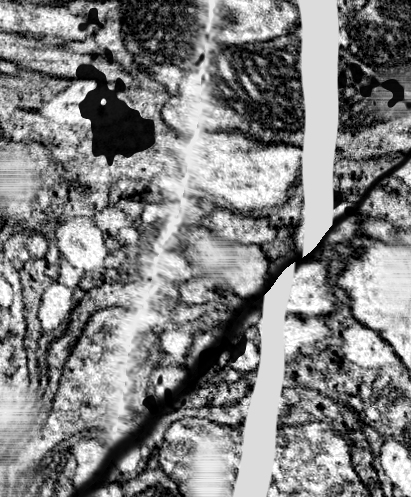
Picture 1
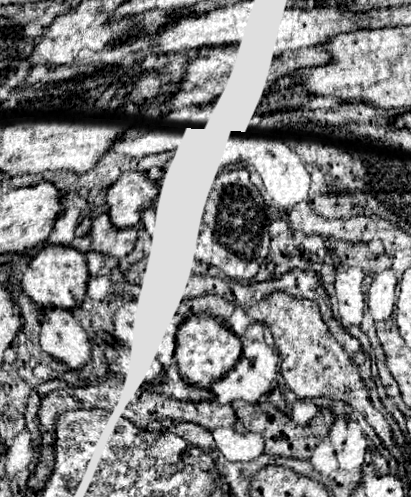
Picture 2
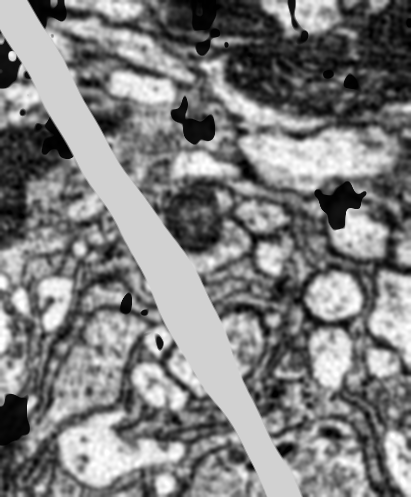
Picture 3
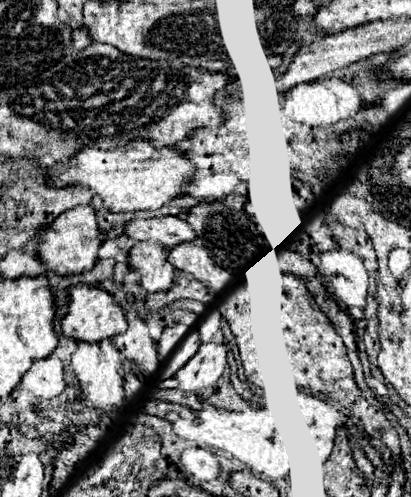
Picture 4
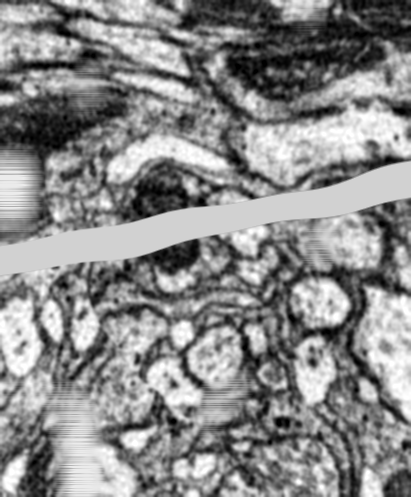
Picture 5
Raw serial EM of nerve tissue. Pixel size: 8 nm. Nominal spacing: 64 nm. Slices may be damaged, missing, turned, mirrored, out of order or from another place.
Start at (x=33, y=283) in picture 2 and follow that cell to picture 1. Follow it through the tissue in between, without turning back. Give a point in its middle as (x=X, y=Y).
(x=297, y=292)

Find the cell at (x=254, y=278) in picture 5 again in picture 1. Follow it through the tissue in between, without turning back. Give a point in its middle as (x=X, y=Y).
(x=249, y=280)

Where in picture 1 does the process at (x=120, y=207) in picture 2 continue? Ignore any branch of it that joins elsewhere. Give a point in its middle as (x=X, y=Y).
(x=229, y=227)

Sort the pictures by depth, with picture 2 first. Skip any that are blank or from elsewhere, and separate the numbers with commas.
2, 5, 3, 4, 1

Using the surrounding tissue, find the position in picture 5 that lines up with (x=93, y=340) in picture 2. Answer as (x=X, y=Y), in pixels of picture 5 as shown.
(x=294, y=358)

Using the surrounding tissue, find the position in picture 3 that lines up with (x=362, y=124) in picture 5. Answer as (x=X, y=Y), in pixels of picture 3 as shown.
(x=386, y=151)

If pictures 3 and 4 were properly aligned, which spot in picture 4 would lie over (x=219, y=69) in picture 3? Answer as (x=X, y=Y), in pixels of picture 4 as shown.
(x=189, y=86)

